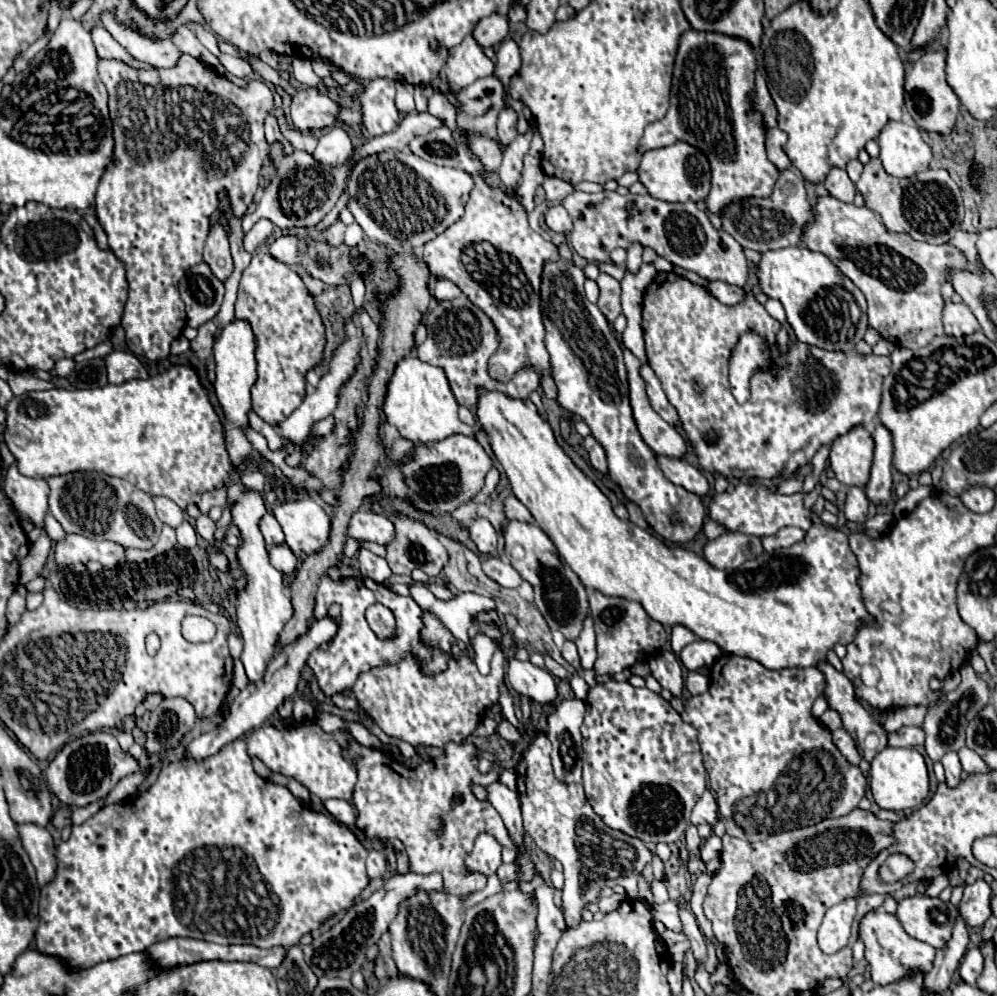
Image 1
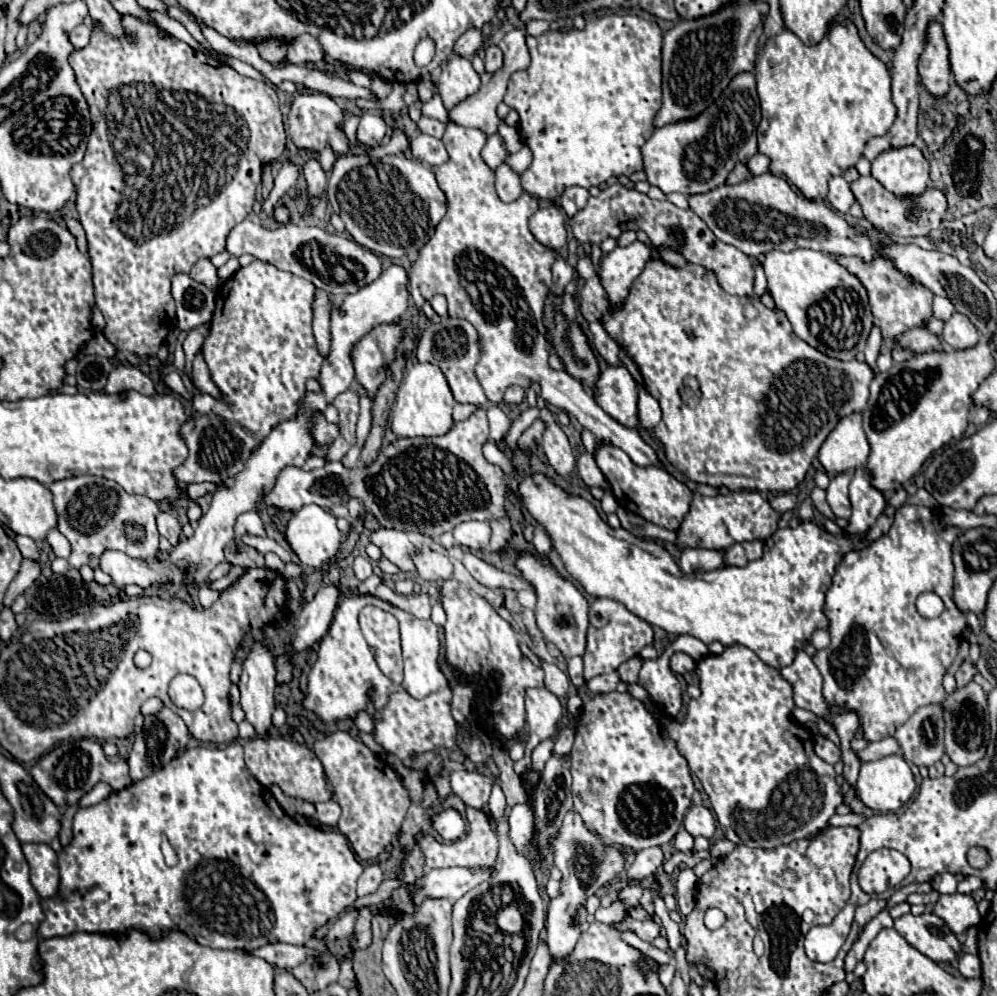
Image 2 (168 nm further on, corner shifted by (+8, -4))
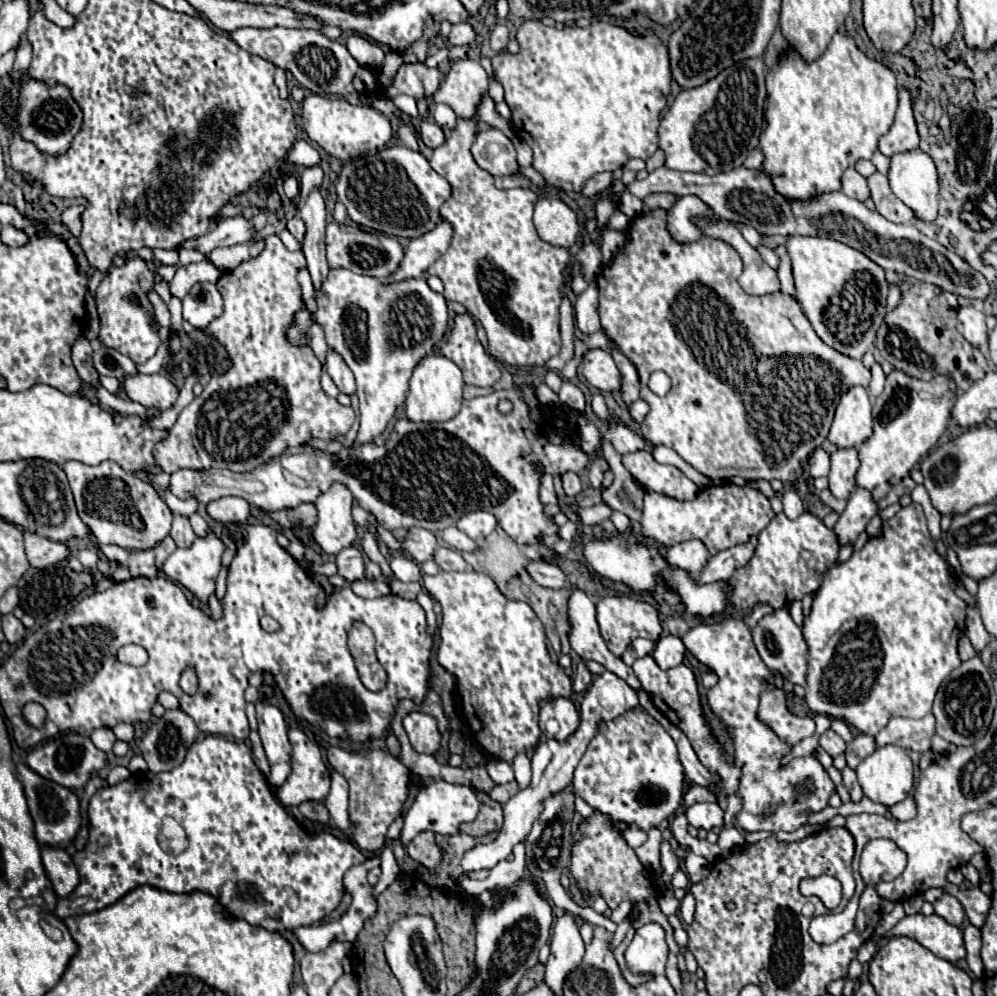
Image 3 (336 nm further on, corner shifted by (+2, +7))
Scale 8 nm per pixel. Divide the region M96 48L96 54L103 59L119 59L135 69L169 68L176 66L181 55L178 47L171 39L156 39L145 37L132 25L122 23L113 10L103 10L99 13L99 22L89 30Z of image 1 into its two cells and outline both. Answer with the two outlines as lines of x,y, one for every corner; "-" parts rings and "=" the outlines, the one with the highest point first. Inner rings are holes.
113,10
100,12
98,23
103,25
113,39
138,61
151,65
151,68
176,66
181,52
171,39
145,37
136,27
122,23
=
98,23
94,25
89,32
92,37
92,42
94,42
94,48
96,48
96,54
99,55
99,58
119,59
119,61
123,61
123,63
127,63
127,65
135,69
151,68
151,65
138,61
138,59
132,57
128,51
125,51
124,47
113,39
112,35
108,33
108,30
103,27
103,25

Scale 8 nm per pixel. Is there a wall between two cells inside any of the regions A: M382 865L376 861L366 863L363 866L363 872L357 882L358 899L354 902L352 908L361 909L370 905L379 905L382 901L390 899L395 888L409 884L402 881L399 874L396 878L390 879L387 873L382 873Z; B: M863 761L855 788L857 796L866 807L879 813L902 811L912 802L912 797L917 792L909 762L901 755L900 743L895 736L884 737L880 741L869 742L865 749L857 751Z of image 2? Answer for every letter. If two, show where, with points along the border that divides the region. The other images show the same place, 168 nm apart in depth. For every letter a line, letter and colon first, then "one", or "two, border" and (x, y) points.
A: two, border (387, 876), (374, 892), (358, 896)
B: two, border (900, 754), (887, 754), (863, 763)

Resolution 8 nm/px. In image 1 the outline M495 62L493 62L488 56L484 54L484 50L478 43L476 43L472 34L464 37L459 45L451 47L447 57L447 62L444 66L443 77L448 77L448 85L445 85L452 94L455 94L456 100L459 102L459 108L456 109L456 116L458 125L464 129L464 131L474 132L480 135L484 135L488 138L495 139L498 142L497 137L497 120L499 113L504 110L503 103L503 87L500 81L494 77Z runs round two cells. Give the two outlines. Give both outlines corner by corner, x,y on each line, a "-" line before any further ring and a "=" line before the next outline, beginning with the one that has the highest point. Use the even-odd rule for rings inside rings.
470,34
449,50
443,71
443,77
445,73
448,77
448,85
445,87
455,94
475,83
477,79
493,75
494,67
495,62
484,54
483,48
=
494,75
477,79
475,83
472,83
469,87
455,93
455,98
459,102
459,108
456,109
458,125
464,129
464,131
484,135
498,142
497,120
499,113
504,110
503,87
500,81
498,81

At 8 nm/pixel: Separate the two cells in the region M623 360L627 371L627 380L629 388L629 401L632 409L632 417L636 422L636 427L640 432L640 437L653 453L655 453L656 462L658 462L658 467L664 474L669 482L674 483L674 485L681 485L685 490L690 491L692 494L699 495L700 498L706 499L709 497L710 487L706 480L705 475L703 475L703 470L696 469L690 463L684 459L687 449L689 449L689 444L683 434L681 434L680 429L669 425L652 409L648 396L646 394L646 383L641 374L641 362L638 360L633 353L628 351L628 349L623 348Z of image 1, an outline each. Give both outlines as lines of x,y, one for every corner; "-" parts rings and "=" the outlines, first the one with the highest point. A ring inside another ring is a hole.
623,348
623,360
627,371
627,380
629,388
629,401
632,409
632,417
636,422
636,427
640,432
640,437
653,453
660,455
669,455
676,458
684,458
687,449
689,449
689,444
683,434
681,434
680,429
669,425
652,409
648,396
646,394
646,383
641,374
641,362
638,360
633,353
628,351
628,349
=
655,454
655,459
662,474
666,479
669,479
669,482
674,483
674,485
681,485
692,494
699,495
700,498
709,497
710,487
702,473
703,470
696,469
684,458

